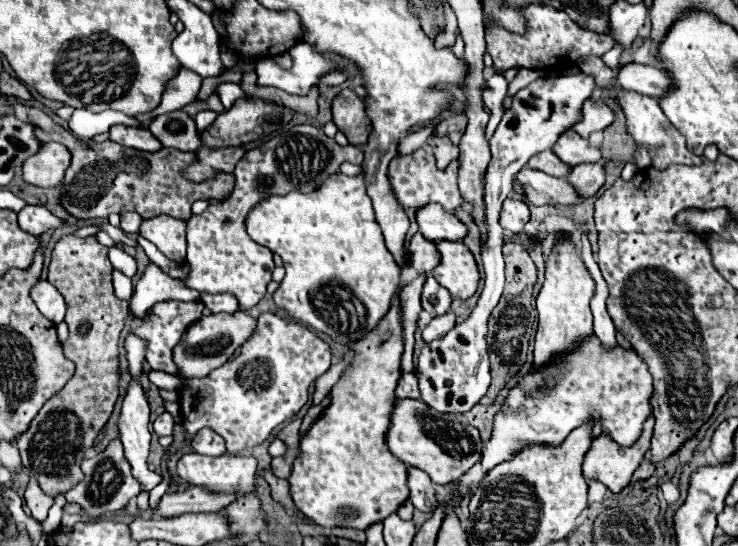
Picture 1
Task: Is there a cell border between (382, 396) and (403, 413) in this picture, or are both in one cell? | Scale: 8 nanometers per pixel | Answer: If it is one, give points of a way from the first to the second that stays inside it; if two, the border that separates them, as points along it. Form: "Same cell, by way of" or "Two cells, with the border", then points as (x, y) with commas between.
Two cells, with the border (397, 399), (396, 406), (394, 406), (392, 412), (391, 425), (389, 425), (386, 442), (390, 452), (409, 467)

